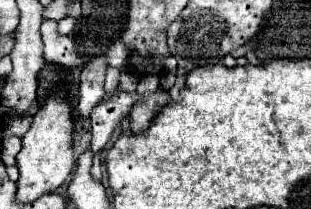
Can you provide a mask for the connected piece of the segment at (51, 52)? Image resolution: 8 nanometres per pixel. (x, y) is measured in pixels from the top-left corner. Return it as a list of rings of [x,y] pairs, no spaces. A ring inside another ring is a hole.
[[[44,21],[42,27],[42,41],[44,41],[44,57],[46,61],[54,61],[62,67],[84,67],[80,63],[80,55],[76,53],[76,47],[70,37],[58,35],[58,23],[56,21]]]

